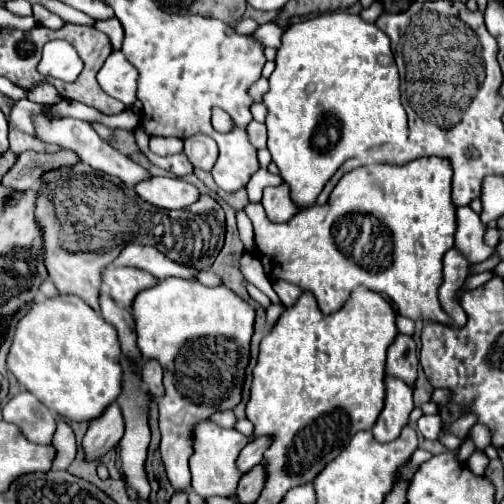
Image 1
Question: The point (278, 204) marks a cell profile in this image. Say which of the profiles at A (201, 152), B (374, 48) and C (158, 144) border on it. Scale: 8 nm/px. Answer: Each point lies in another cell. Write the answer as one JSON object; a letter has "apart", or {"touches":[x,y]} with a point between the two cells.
{"A":"apart","B":{"touches":[290,198]},"C":"apart"}

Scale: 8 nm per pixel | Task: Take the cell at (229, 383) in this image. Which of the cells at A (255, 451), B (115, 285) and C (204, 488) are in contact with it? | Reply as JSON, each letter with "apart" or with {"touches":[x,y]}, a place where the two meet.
{"A":"apart","B":{"touches":[141,291]},"C":{"touches":[192,450]}}

